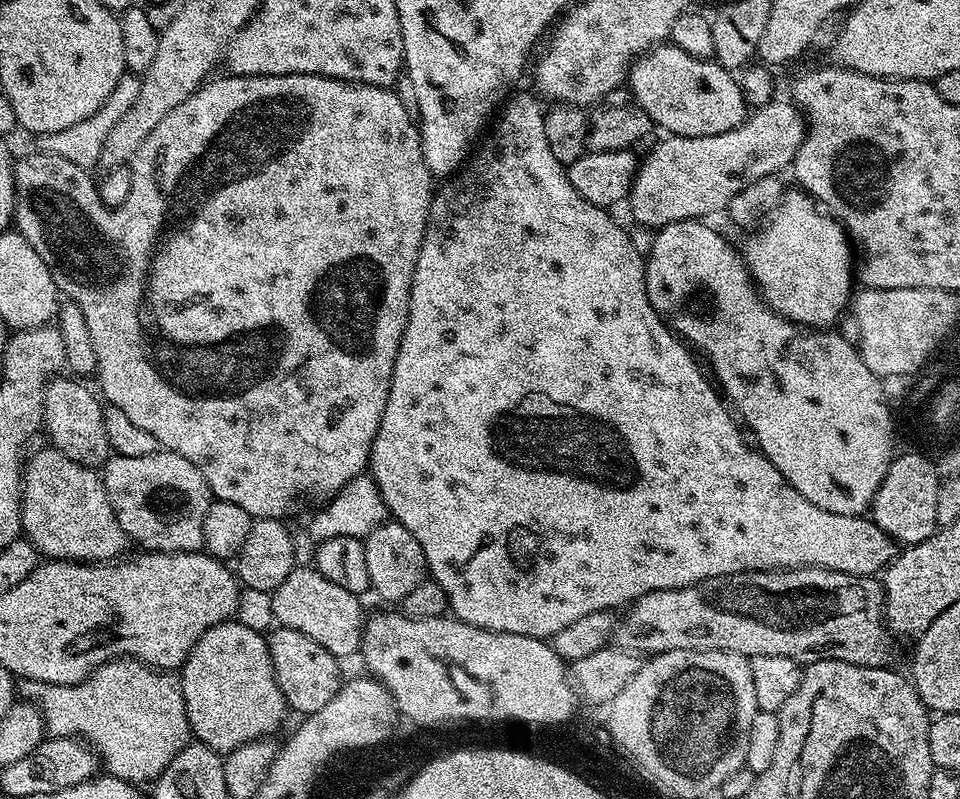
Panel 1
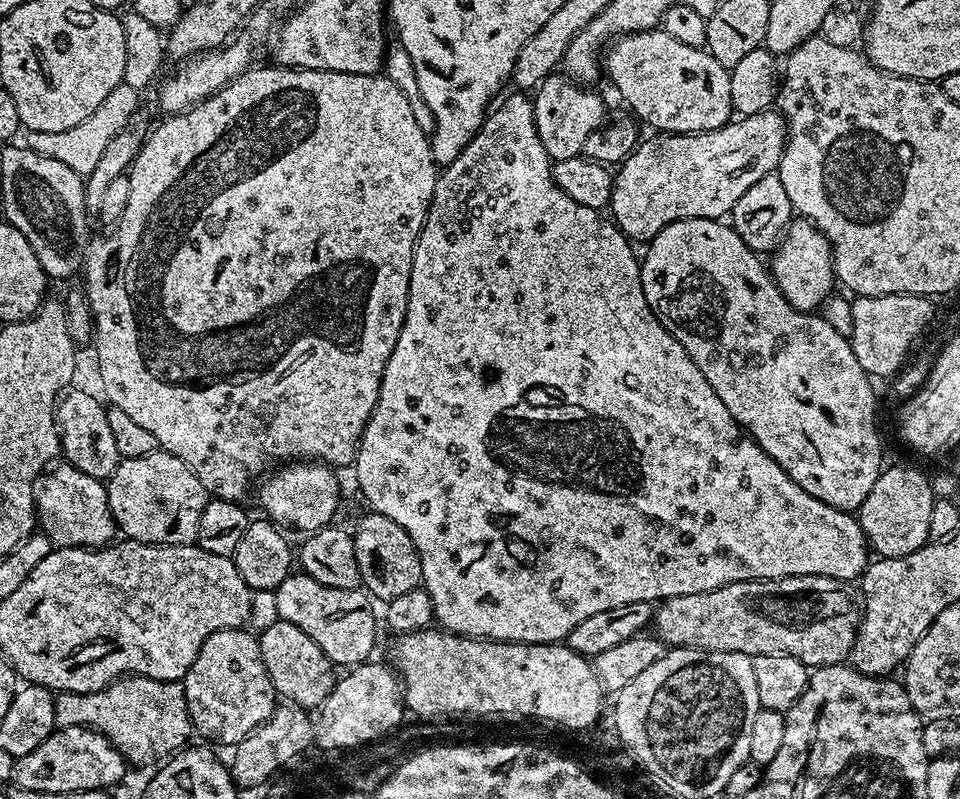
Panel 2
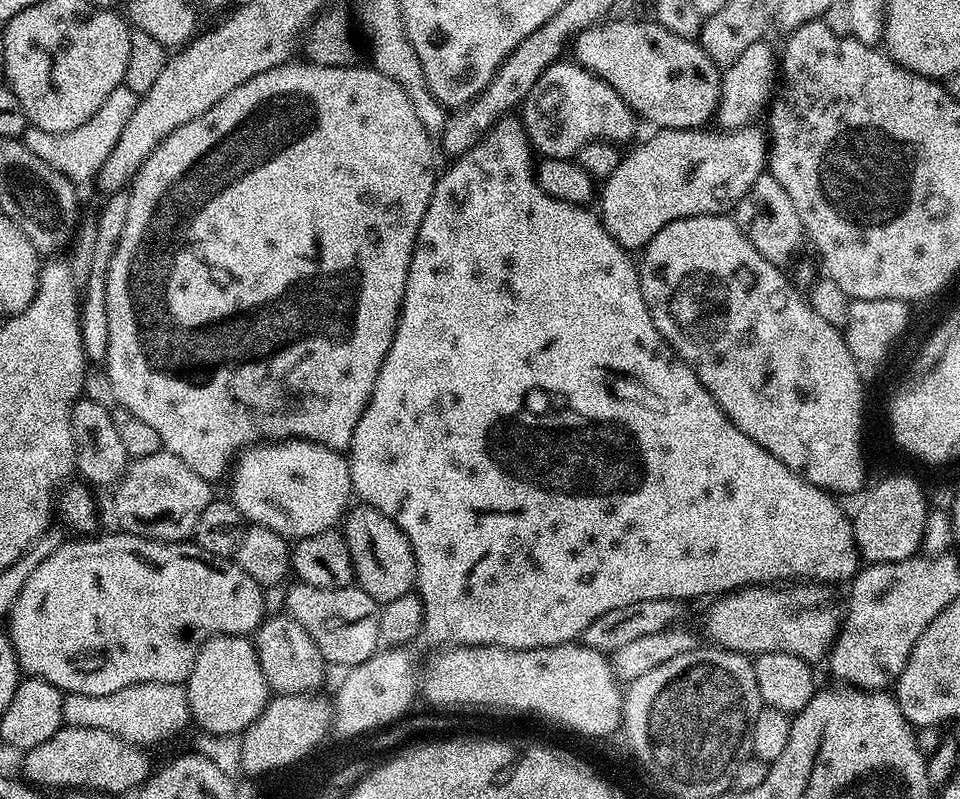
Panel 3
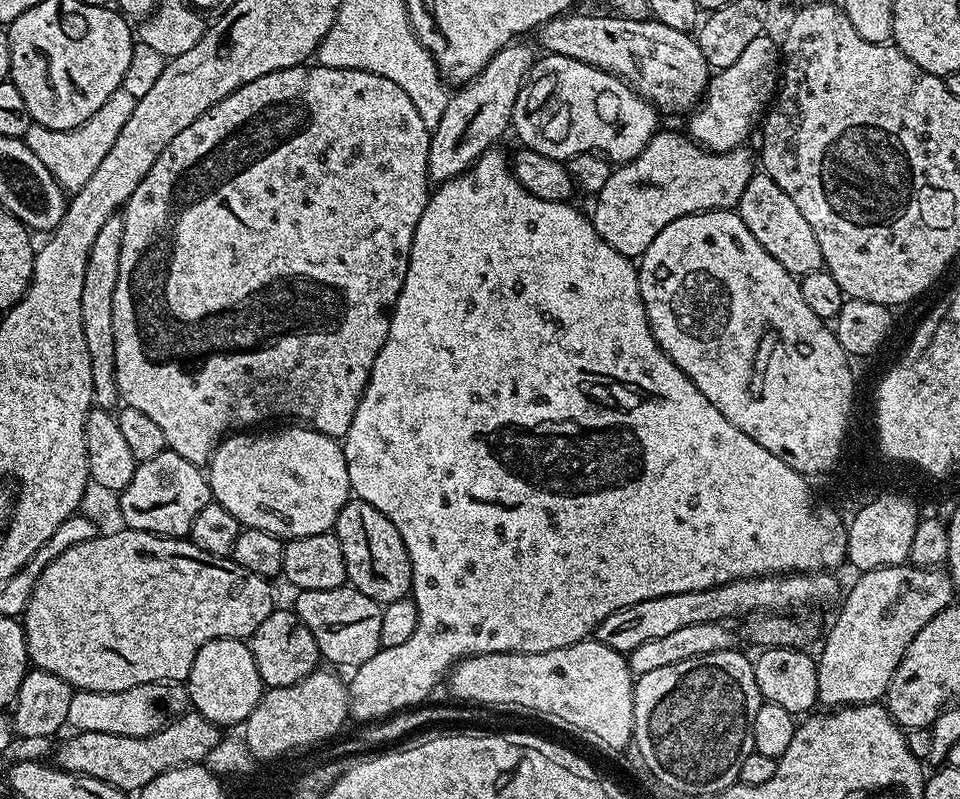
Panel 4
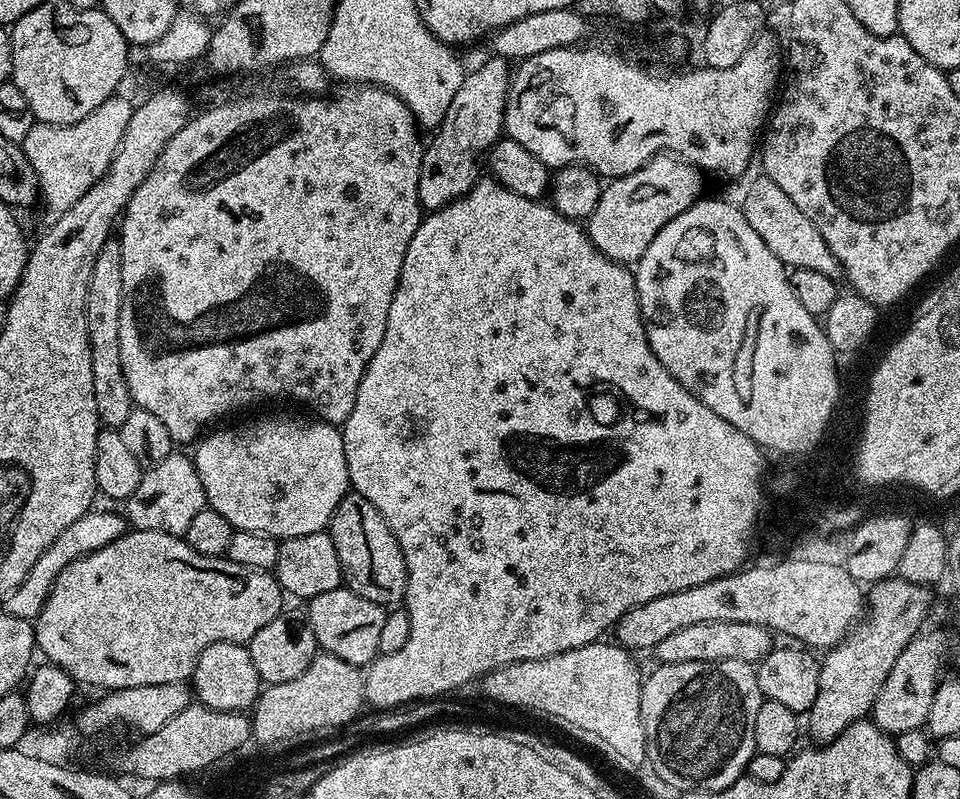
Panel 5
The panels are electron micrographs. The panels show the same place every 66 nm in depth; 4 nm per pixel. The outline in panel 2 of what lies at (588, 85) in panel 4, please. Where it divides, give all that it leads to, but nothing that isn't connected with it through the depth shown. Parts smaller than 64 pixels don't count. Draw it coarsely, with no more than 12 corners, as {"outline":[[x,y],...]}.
{"outline":[[563,74],[541,80],[534,122],[549,160],[574,158],[604,100]]}

